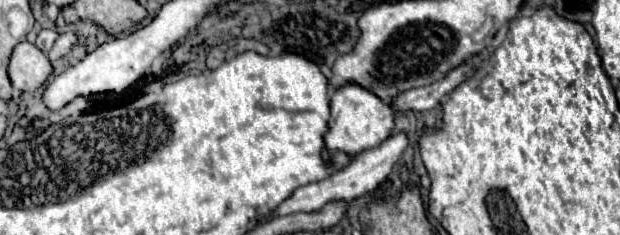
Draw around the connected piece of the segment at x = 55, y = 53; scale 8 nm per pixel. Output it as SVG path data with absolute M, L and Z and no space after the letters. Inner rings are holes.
M72 32L60 34L60 36L58 36L58 40L54 42L54 46L50 48L50 52L48 52L48 58L50 58L50 60L58 60L60 56L68 54L68 52L70 52L70 48L72 48L74 44L76 44L76 36L74 36Z

